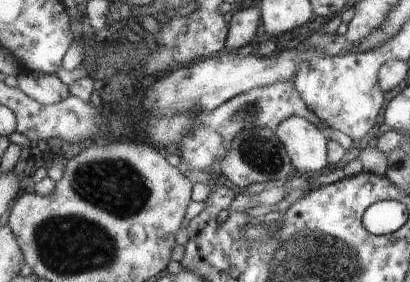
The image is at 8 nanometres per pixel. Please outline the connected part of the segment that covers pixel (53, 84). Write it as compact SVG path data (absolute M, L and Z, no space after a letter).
M23 71L19 76L19 87L30 98L45 105L55 105L66 100L70 94L68 85L62 82L58 74Z

